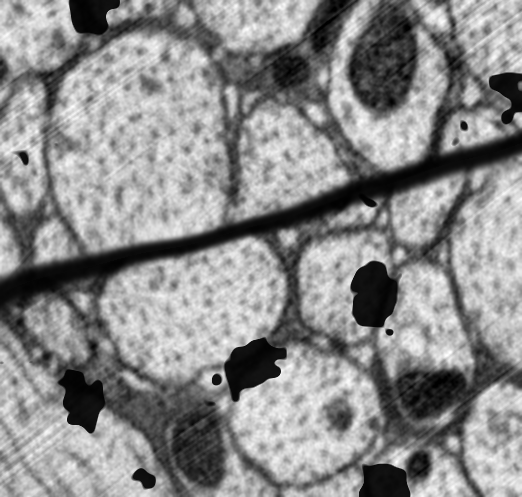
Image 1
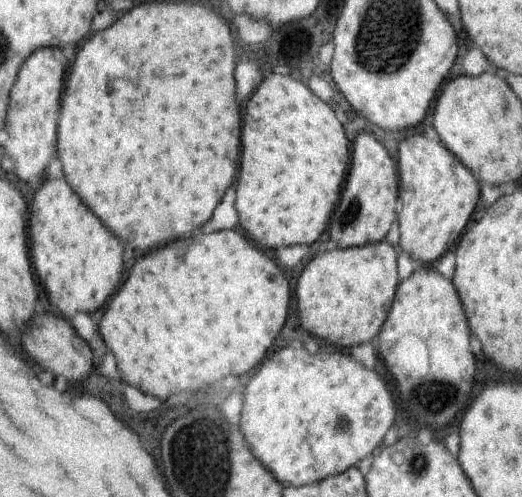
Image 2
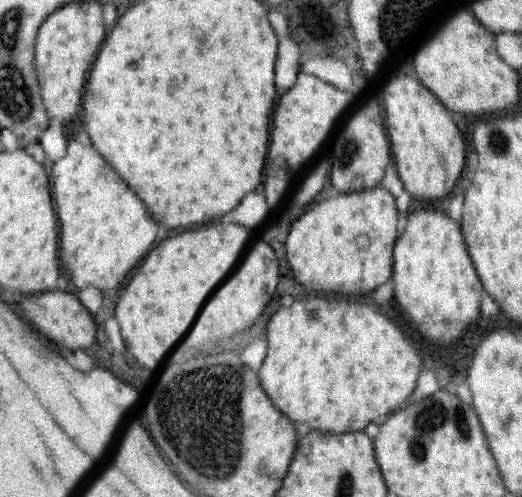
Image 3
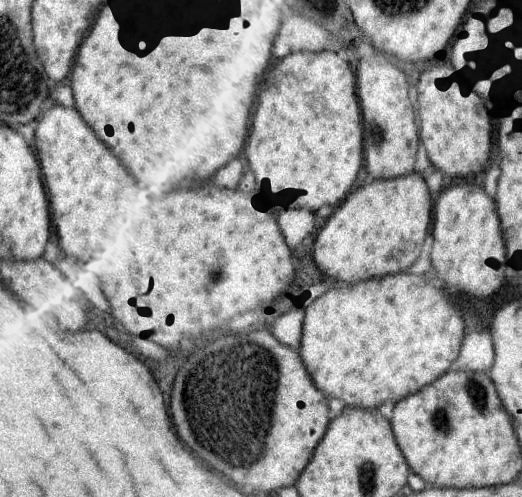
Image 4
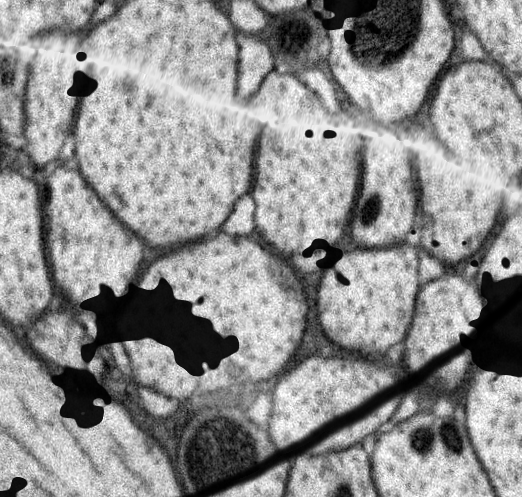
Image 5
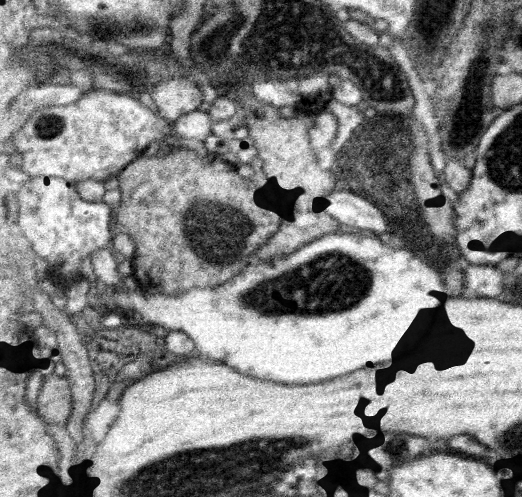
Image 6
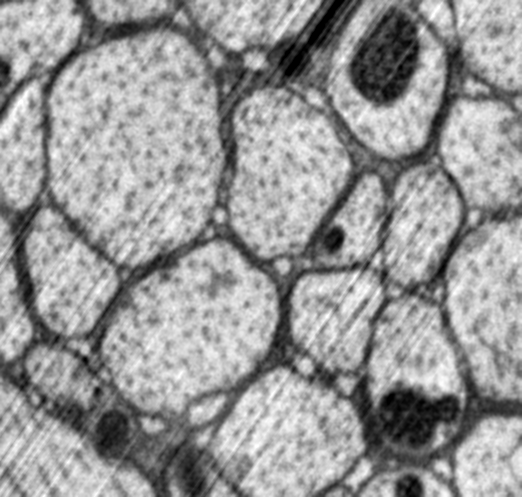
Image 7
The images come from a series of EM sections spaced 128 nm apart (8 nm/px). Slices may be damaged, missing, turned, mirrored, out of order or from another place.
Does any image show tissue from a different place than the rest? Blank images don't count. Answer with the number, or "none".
6

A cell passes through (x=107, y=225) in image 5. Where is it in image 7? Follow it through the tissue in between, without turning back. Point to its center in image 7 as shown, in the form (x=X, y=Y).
(x=73, y=286)

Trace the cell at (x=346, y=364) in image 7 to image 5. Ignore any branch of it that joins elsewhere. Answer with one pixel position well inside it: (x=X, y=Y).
(x=367, y=301)

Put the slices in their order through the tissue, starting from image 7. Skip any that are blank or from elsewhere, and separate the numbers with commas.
7, 1, 2, 5, 3, 4

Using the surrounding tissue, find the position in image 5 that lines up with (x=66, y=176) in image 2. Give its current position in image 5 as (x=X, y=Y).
(x=76, y=182)

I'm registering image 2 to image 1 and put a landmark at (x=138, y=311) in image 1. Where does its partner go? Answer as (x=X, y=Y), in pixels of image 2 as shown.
(x=138, y=339)

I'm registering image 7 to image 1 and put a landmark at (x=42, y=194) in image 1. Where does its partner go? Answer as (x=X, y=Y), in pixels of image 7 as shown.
(x=45, y=176)

